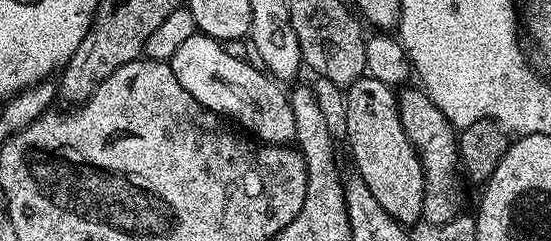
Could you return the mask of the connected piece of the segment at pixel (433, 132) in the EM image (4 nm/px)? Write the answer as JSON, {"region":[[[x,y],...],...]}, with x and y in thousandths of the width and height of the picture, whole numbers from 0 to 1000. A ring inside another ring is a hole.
{"region":[[[735,365],[721,390],[721,444],[724,448],[724,498],[731,515],[731,539],[746,581],[746,598],[757,618],[757,643],[764,664],[768,730],[771,734],[771,826],[764,867],[770,917],[799,929],[815,921],[838,867],[837,838],[829,826],[829,739],[833,722],[831,668],[831,544],[797,465],[797,448],[786,427],[784,407],[770,369],[742,373]]]}

